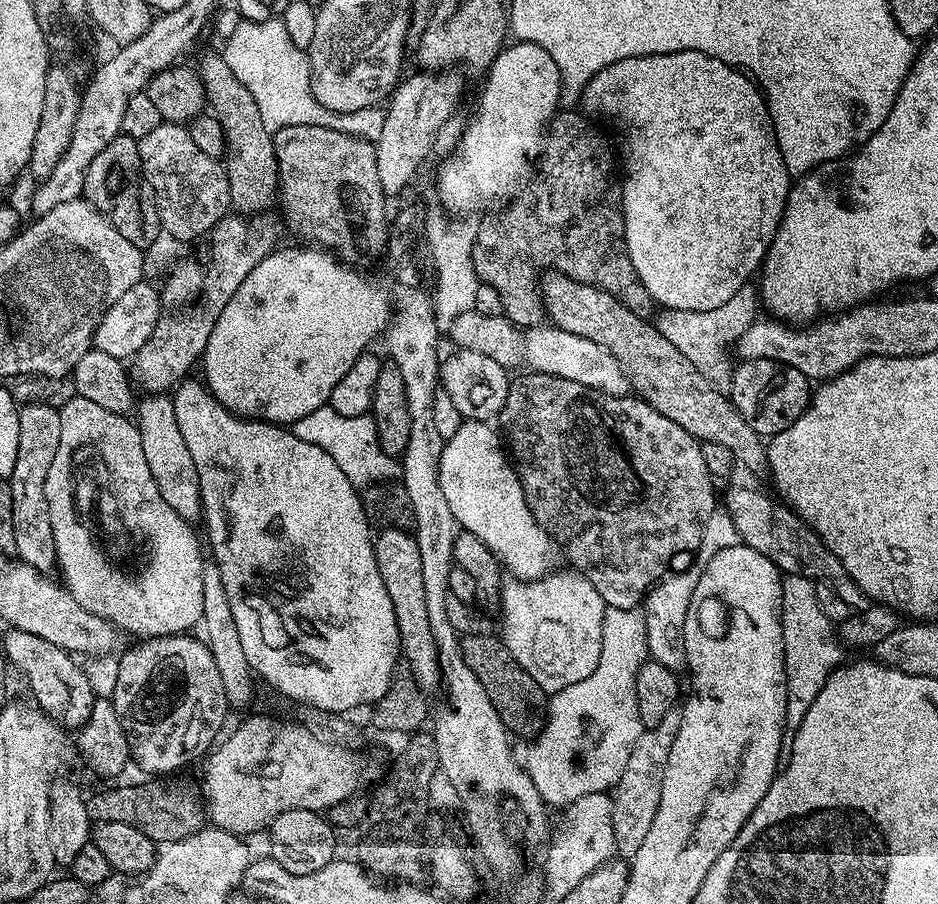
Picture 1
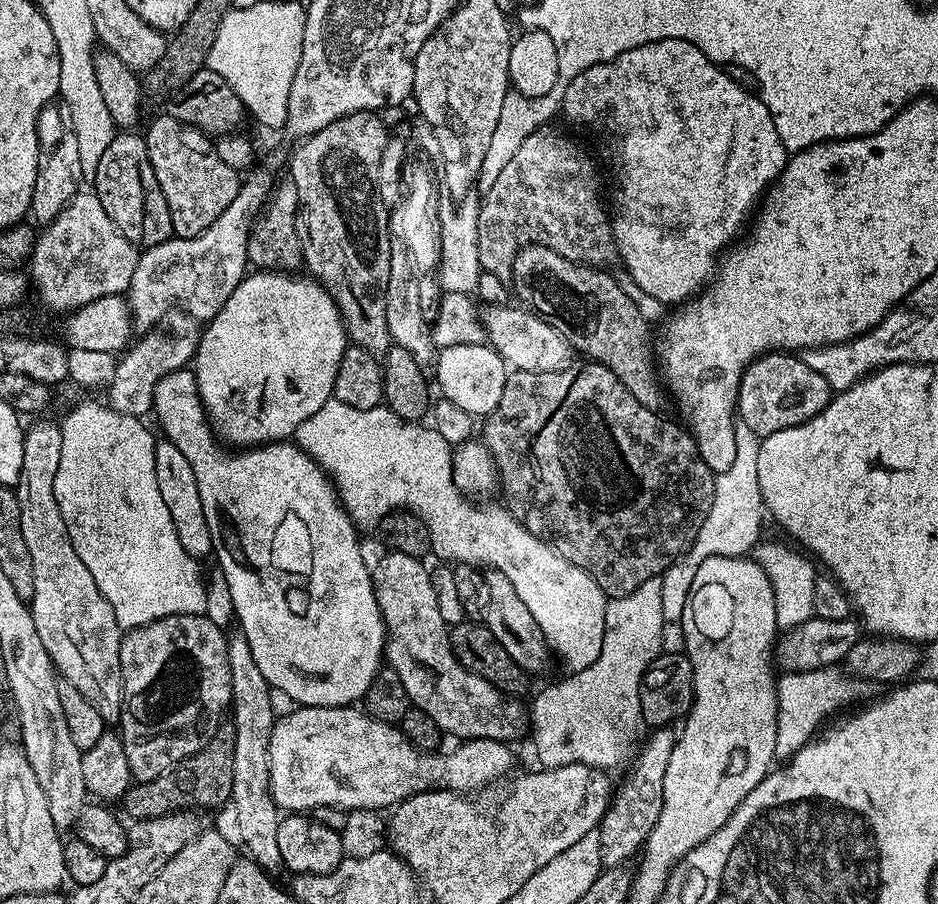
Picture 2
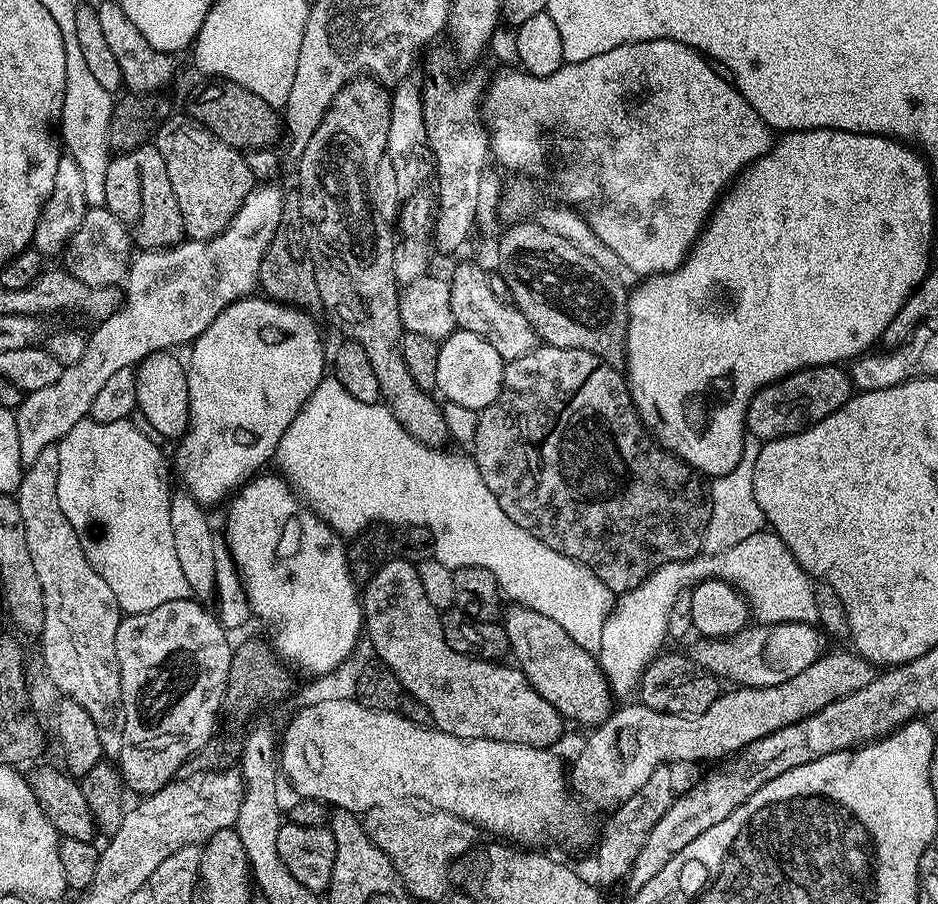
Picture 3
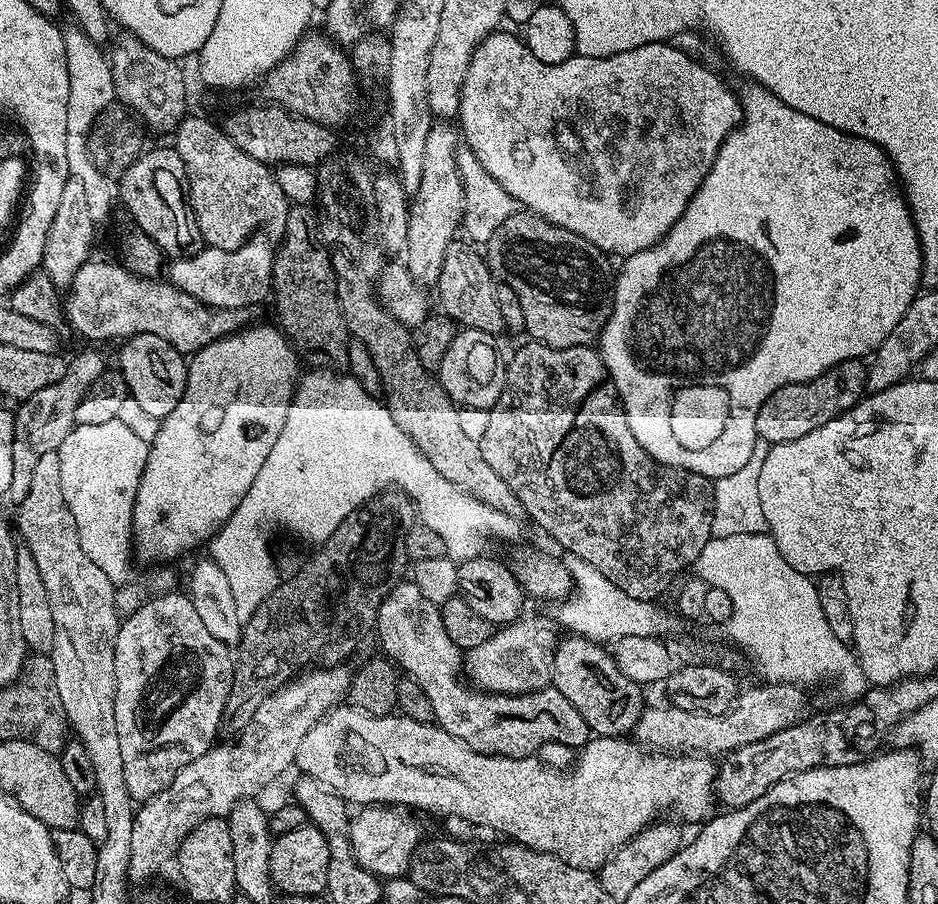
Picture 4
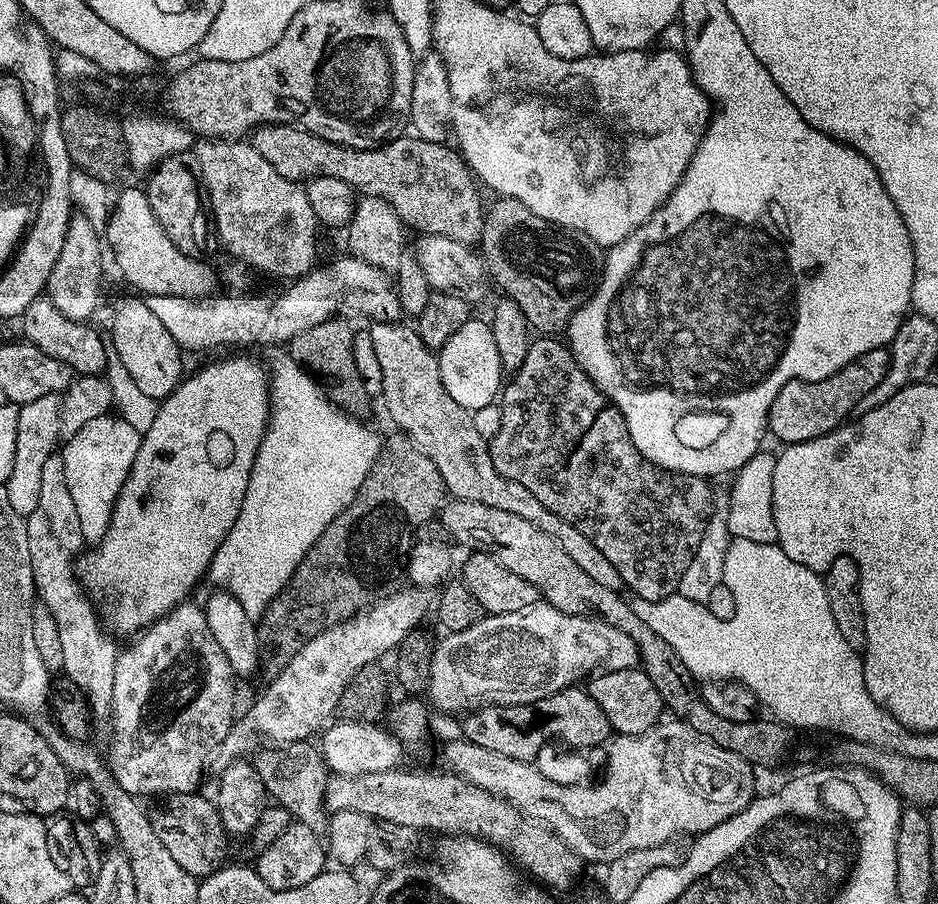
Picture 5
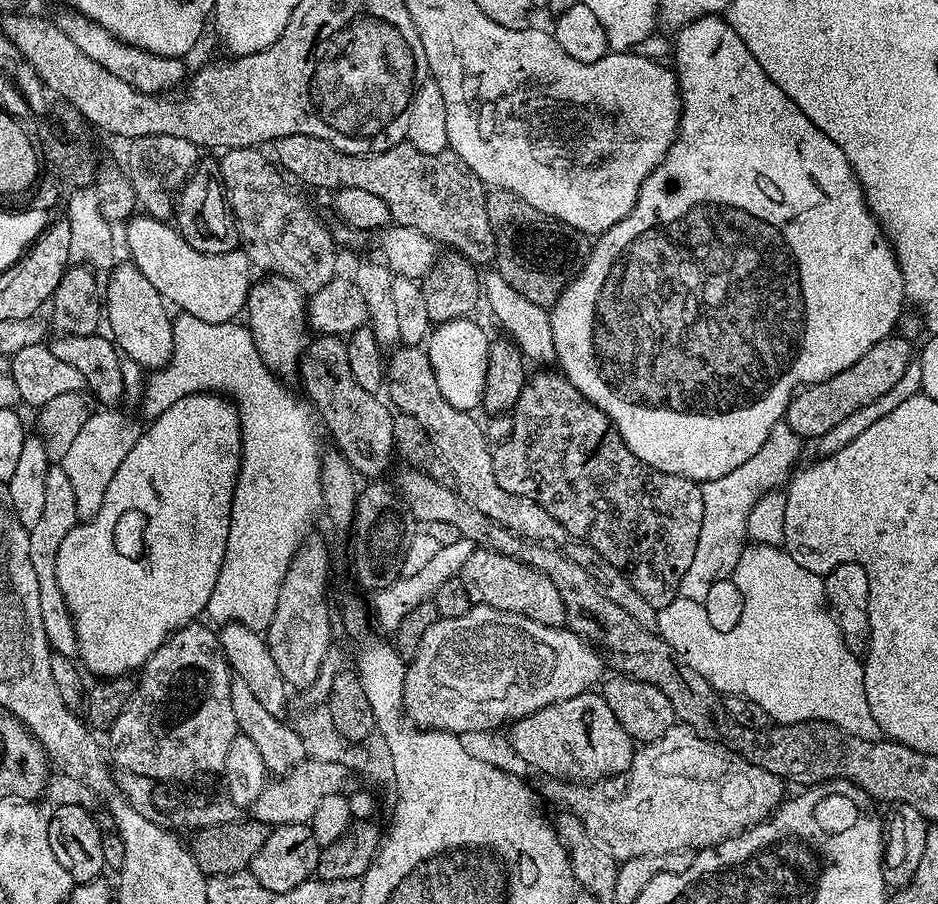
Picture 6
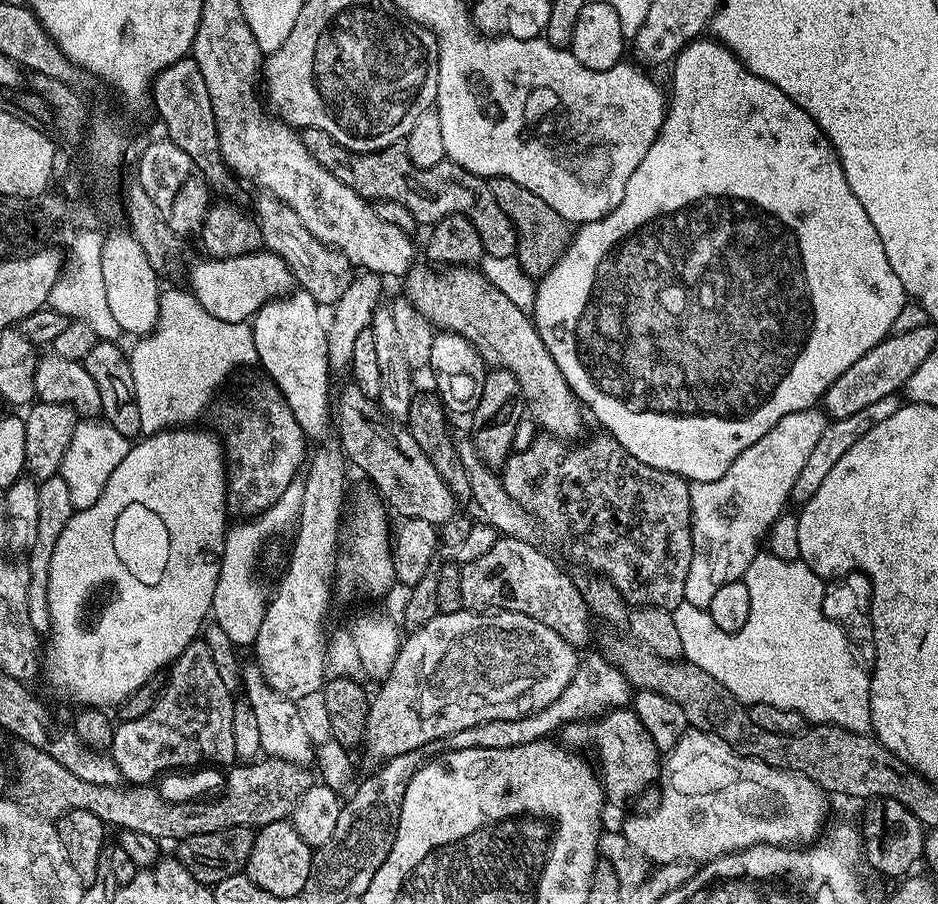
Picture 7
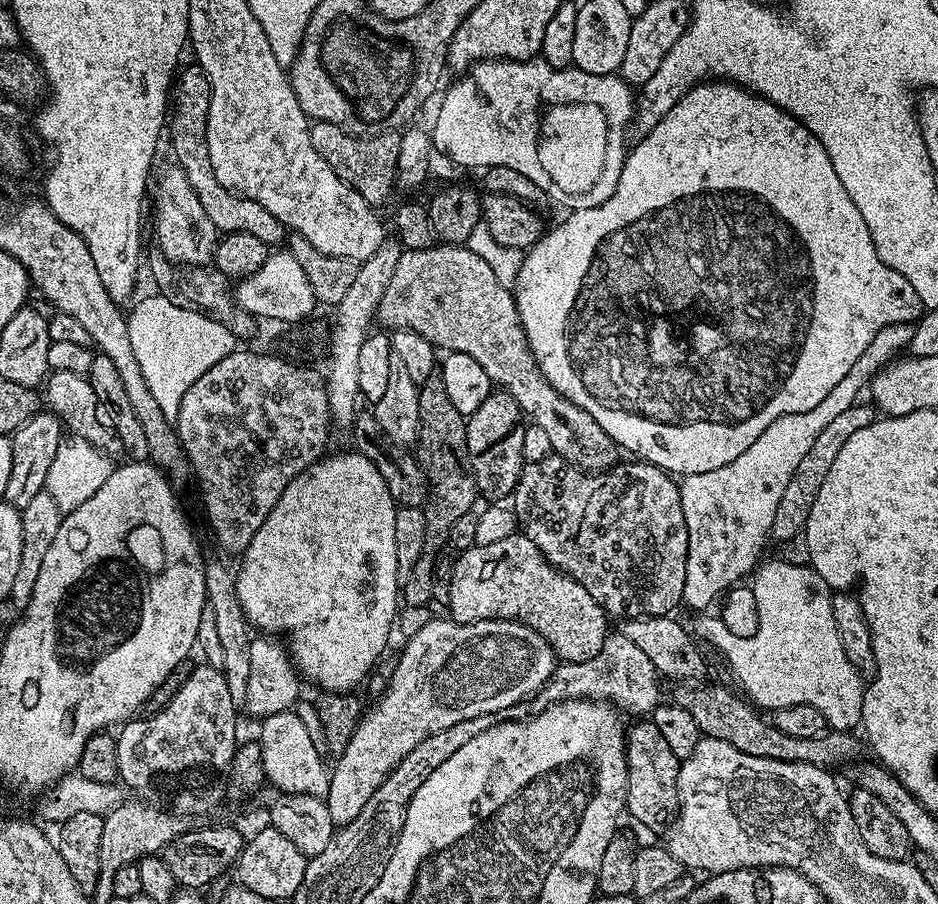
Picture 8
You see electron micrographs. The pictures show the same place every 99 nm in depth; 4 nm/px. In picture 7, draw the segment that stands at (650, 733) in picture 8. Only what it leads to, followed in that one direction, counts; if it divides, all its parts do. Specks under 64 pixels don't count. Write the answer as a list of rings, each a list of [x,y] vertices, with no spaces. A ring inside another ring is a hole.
[[[627,707],[615,708],[593,719],[591,722],[575,720],[562,728],[563,747],[569,750],[584,750],[587,744],[596,747],[596,760],[600,784],[604,787],[605,797],[616,804],[624,804],[657,783],[662,753],[654,746],[654,738],[646,734],[636,713]]]

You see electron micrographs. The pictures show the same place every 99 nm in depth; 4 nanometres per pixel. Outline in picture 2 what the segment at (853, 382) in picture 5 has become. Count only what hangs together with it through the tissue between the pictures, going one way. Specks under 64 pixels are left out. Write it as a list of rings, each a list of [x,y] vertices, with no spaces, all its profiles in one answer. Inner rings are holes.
[[[784,350],[767,352],[752,361],[742,374],[736,399],[738,420],[763,438],[814,418],[832,401],[833,395],[826,378],[822,378],[822,374],[817,374],[815,370],[810,370],[810,366],[806,366],[799,355]]]

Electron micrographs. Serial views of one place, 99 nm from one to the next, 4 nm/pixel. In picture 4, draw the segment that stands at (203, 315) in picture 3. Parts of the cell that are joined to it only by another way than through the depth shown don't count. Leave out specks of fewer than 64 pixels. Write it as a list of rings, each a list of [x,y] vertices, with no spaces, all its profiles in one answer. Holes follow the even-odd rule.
[[[253,238],[247,240],[238,250],[218,250],[217,248],[201,247],[193,256],[176,258],[167,265],[167,279],[176,288],[182,289],[186,294],[198,298],[198,302],[209,304],[211,308],[252,308],[260,304],[264,299],[269,299],[272,291],[272,258],[274,255],[273,245],[268,245],[267,239]],[[80,352],[73,360],[69,359],[67,365],[66,374],[62,374],[62,378],[54,382],[54,386],[46,386],[43,390],[38,390],[38,394],[19,401],[17,408],[20,409],[15,409],[14,475],[7,494],[9,501],[19,502],[26,498],[38,458],[42,458],[42,454],[55,452],[68,439],[77,425],[78,402],[82,402],[82,398],[88,395],[88,388],[106,370],[103,358],[96,352]]]

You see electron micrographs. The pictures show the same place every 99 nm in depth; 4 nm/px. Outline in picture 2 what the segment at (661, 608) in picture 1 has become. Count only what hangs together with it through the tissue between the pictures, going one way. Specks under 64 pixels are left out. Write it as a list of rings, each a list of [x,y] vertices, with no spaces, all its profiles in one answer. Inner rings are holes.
[[[736,424],[734,466],[716,473],[714,502],[710,506],[710,514],[706,514],[706,522],[702,522],[702,530],[698,530],[698,538],[659,577],[662,582],[664,652],[684,652],[684,631],[680,623],[686,610],[690,585],[694,583],[694,574],[698,574],[698,566],[702,566],[708,556],[748,556],[751,548],[760,540],[760,531],[766,521],[762,490],[758,486],[758,450],[761,439],[761,436],[754,434],[754,430],[750,430],[750,426]]]

